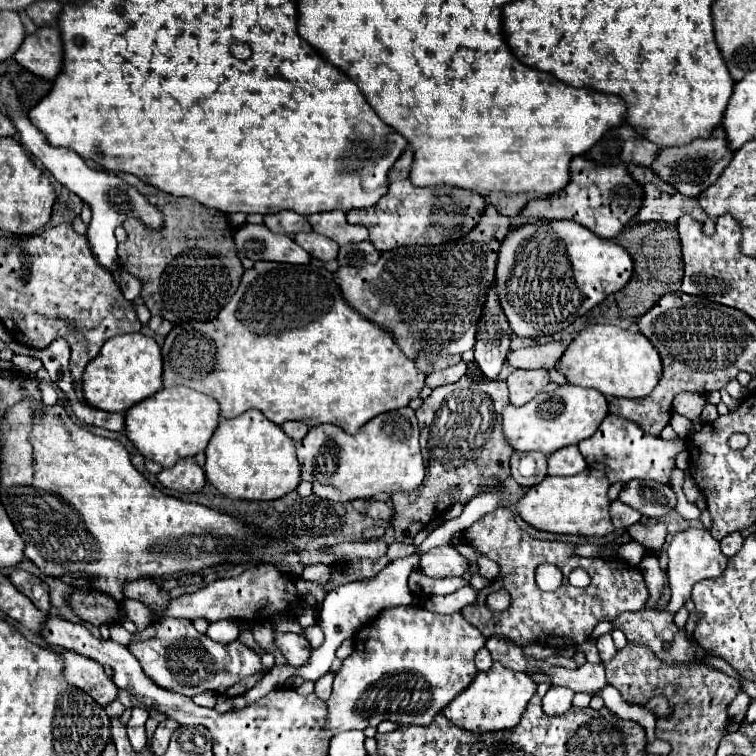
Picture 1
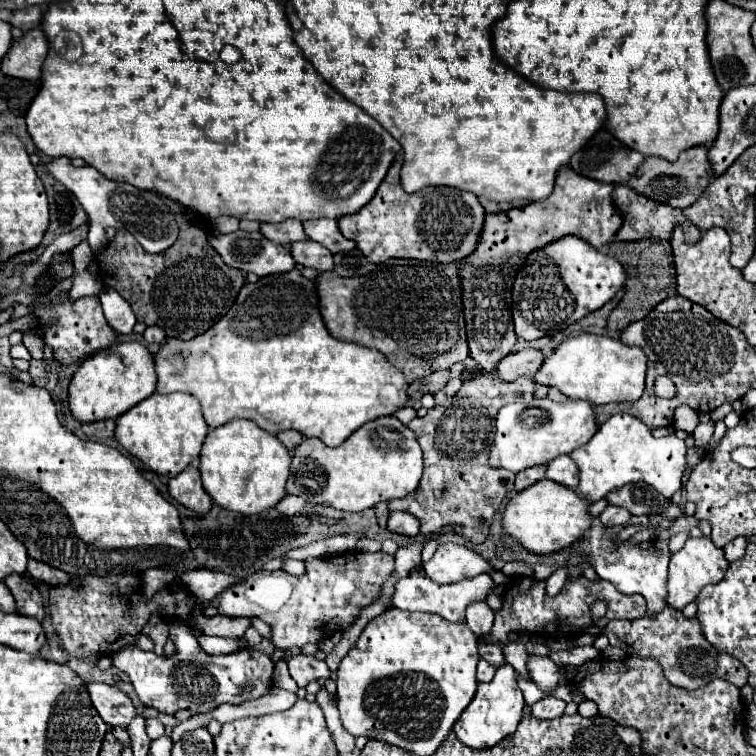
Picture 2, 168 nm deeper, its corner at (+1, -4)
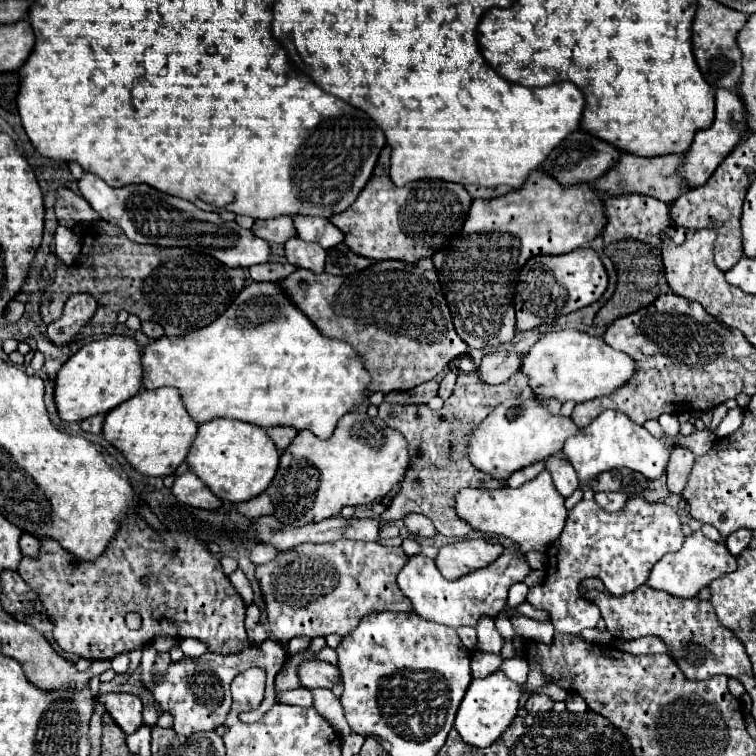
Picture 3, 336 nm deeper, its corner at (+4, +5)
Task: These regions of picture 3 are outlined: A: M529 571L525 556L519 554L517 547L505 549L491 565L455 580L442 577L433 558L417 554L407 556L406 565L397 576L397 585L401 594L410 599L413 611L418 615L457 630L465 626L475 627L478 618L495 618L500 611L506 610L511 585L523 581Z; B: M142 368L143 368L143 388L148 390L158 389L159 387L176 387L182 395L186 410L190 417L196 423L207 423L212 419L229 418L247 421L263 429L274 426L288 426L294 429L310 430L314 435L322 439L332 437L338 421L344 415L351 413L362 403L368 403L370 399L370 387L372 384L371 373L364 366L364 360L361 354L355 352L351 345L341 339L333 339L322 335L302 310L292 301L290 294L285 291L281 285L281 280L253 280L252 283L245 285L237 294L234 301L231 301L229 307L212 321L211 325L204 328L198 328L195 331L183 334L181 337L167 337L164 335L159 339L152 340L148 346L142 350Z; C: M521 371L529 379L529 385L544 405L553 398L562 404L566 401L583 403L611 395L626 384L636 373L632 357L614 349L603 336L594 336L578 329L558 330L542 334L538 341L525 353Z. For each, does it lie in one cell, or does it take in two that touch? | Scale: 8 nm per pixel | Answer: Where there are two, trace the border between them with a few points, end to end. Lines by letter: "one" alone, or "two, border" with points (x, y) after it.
A: one
B: one
C: one

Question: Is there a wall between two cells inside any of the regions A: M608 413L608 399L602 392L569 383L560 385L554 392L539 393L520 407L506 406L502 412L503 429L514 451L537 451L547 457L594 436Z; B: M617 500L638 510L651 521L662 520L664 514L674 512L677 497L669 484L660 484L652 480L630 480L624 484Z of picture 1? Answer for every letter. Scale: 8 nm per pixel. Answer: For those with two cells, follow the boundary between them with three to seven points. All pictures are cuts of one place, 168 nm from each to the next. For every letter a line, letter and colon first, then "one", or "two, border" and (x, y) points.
A: one
B: one

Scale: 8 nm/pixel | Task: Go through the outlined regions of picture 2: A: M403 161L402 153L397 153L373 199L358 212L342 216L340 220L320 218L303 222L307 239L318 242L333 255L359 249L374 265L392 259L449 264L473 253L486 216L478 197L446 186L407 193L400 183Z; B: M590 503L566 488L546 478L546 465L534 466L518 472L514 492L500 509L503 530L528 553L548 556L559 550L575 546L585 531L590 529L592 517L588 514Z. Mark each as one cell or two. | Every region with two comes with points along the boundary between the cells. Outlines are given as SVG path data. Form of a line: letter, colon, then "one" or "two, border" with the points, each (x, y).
A: two, border (338, 220), (338, 230), (356, 248)
B: two, border (545, 477), (520, 491), (514, 492)

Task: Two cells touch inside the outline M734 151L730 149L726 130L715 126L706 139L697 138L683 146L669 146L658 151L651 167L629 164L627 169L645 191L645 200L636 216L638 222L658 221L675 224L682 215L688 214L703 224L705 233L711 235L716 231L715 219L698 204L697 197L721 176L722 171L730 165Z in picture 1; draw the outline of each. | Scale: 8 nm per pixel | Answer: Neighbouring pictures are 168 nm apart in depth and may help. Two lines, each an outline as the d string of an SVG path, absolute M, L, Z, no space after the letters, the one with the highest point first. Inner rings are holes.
M719 125L715 126L706 139L697 138L683 146L661 148L658 151L658 159L651 164L651 168L659 178L672 185L679 193L687 197L698 197L703 190L718 180L722 171L730 165L733 155L734 151L730 149L726 130Z
M629 164L627 169L645 191L645 200L636 216L638 222L658 221L675 224L688 214L703 224L705 233L716 231L715 219L698 204L697 197L687 197L659 178L653 168Z

